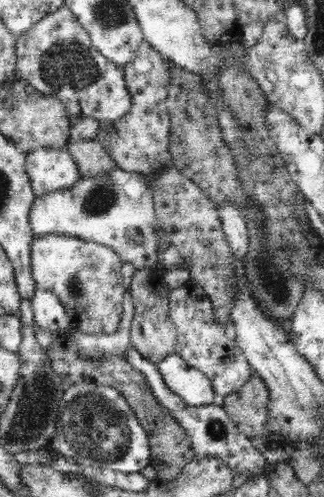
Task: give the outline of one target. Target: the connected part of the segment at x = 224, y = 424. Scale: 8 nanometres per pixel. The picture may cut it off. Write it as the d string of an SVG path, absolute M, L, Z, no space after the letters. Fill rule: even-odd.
M127 350L124 359L145 377L153 396L169 411L169 414L178 422L185 431L186 436L192 444L195 456L216 456L221 462L226 462L233 471L235 477L241 476L243 472L257 472L266 470L268 463L265 456L251 443L250 436L243 434L229 418L228 412L213 402L205 406L189 406L178 394L175 394L166 384L158 366L149 362L139 351Z

